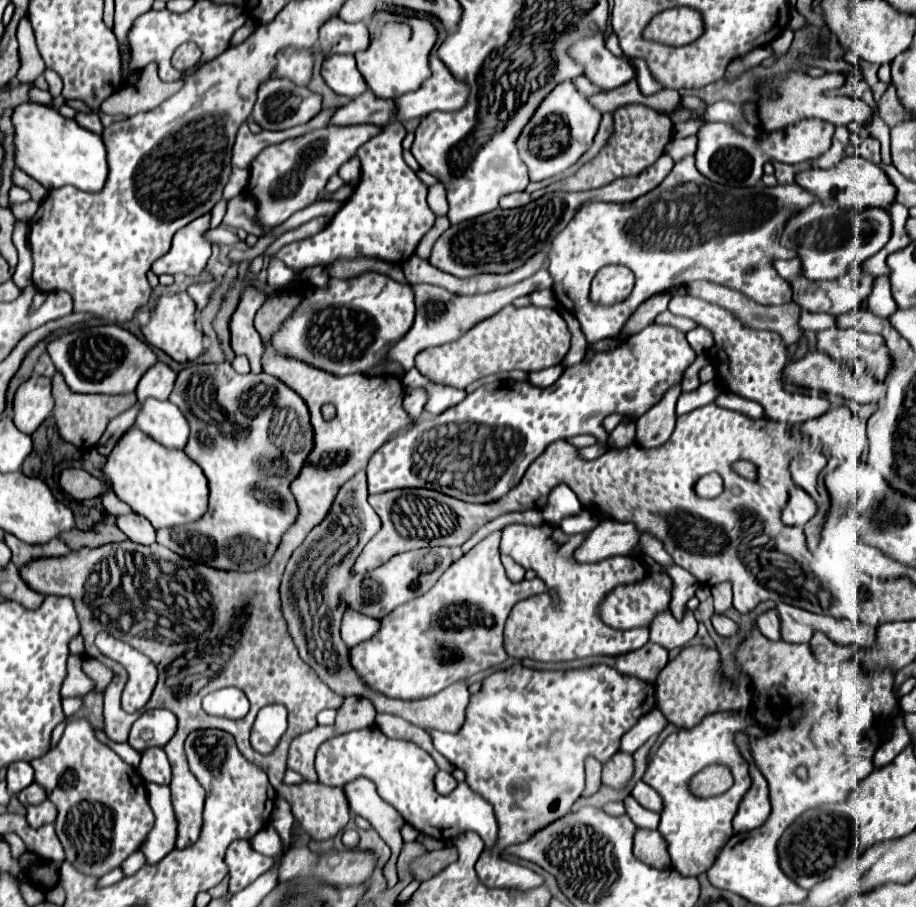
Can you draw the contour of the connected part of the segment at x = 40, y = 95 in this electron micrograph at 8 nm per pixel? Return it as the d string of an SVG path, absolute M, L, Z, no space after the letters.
M32 88L32 90L30 90L29 96L30 102L52 106L53 97L48 91L43 91L38 88Z

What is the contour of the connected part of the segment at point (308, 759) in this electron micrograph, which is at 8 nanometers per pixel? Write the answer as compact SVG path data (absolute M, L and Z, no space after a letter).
M316 726L314 730L300 734L298 738L294 738L294 742L290 744L290 754L288 754L288 768L300 772L306 780L314 782L316 772L314 772L314 754L318 750L318 746L322 742L326 742L328 738L338 736L338 728L336 726Z

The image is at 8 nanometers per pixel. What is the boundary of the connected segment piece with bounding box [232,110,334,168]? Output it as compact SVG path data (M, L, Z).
M322 110L316 118L312 118L308 124L302 124L302 126L294 126L290 130L282 130L282 132L270 132L270 130L262 130L260 134L252 134L248 130L248 124L244 122L240 128L238 128L238 136L236 136L236 142L234 142L234 148L232 148L232 164L238 166L238 168L248 168L250 162L266 148L266 146L272 146L272 144L278 144L278 142L284 142L288 138L296 138L296 136L302 136L306 132L312 132L316 128L322 128L326 126L326 122L330 120L334 110Z

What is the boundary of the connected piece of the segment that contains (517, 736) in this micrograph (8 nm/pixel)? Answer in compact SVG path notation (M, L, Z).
M522 664L490 674L482 682L482 690L472 696L466 722L456 734L426 730L434 740L436 750L446 756L456 768L466 772L466 782L474 792L484 796L496 812L498 820L498 846L488 852L484 850L476 862L476 872L486 886L534 890L544 884L532 870L502 862L498 850L528 840L536 830L544 828L552 820L570 812L572 804L582 796L586 786L584 762L588 756L596 756L600 762L608 762L620 748L620 738L628 732L636 720L654 706L654 690L642 680L614 672L604 664L566 672L542 672L530 670Z

